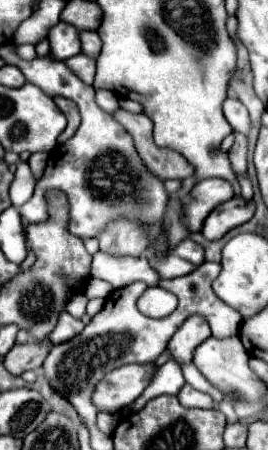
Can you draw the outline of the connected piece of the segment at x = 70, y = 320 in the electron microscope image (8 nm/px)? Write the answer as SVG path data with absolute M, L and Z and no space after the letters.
M61 311L59 323L57 323L55 329L51 331L49 339L51 339L55 345L59 345L59 343L69 341L69 339L73 339L75 335L79 335L79 333L83 331L83 327L85 327L85 325L83 325L81 319L75 319L75 317L69 315L67 311Z

